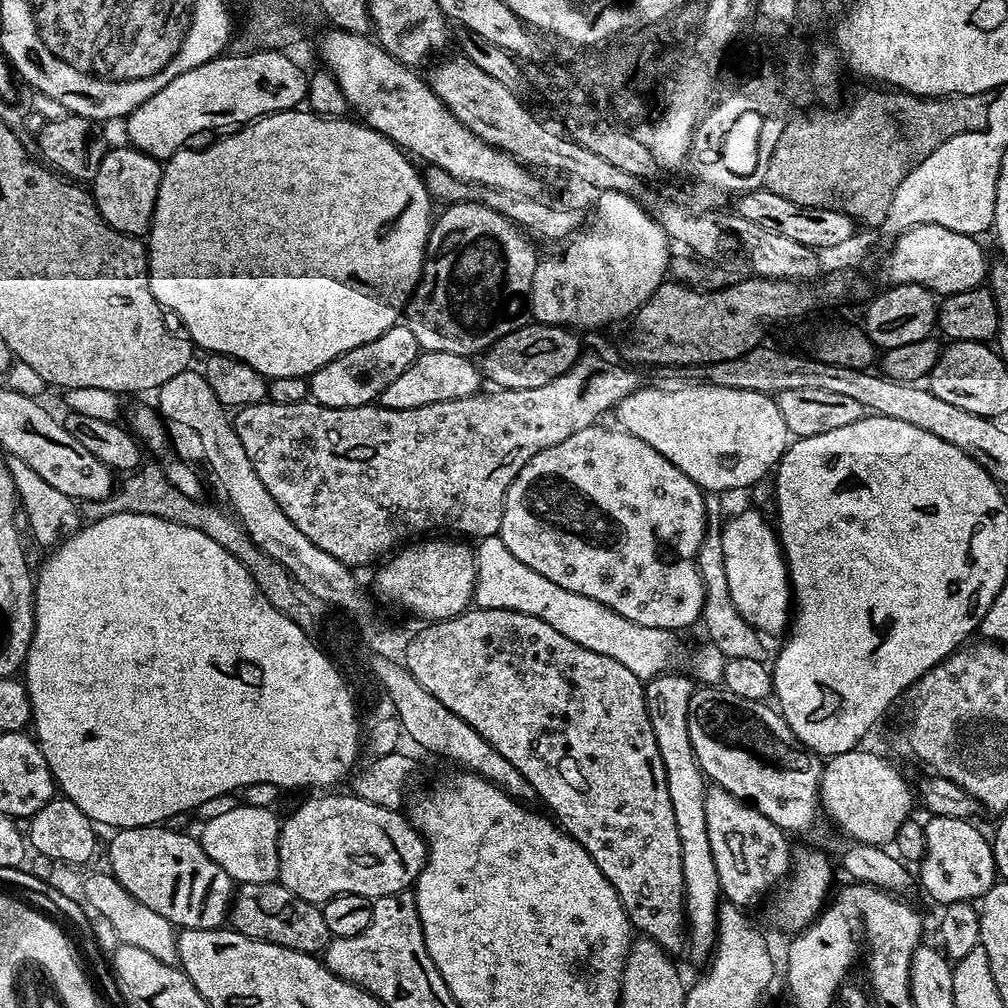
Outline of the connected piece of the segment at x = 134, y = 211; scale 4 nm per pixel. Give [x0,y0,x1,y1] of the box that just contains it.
[90,146,164,237]

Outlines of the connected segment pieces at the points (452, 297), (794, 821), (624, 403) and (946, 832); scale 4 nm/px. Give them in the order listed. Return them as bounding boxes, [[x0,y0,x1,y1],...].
[[406,200,538,358],[690,686,822,834],[615,381,792,494],[918,815,998,906]]

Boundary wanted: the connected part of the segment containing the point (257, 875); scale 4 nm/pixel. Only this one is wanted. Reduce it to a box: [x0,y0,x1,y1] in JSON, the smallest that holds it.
[198,808,281,884]

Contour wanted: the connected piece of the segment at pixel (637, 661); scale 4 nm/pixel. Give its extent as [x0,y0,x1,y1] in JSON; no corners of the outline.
[474,534,680,682]

